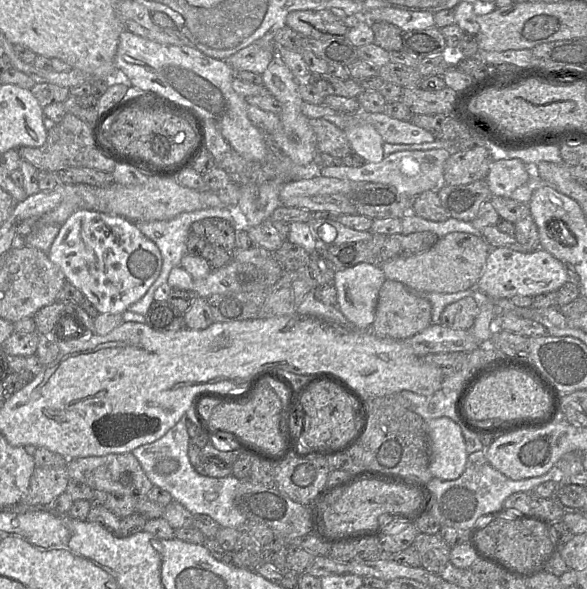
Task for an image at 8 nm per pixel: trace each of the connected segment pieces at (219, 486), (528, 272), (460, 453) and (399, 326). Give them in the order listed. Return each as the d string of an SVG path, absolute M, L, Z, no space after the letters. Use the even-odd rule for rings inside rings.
M186 414L158 440L139 446L131 453L137 458L153 486L167 491L173 501L183 505L193 515L208 515L220 528L241 529L246 518L235 506L235 493L240 480L233 475L212 478L196 472L188 457L189 436Z
M505 247L491 248L485 269L476 288L490 299L511 299L513 296L534 297L543 293L557 291L568 281L562 263L542 248L519 252Z
M443 416L427 422L430 472L440 480L456 480L465 470L468 453L460 425Z
M386 279L379 290L371 333L378 338L410 338L432 324L431 313L428 300L410 294L404 284Z

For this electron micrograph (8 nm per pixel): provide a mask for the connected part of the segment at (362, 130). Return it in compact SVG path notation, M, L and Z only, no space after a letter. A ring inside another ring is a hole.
M360 123L344 130L351 151L361 156L367 163L378 163L384 158L384 141L369 123Z

